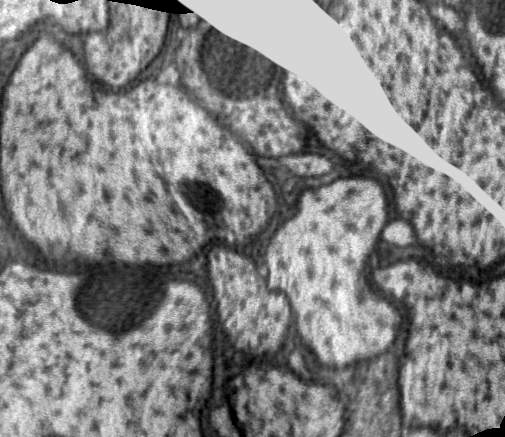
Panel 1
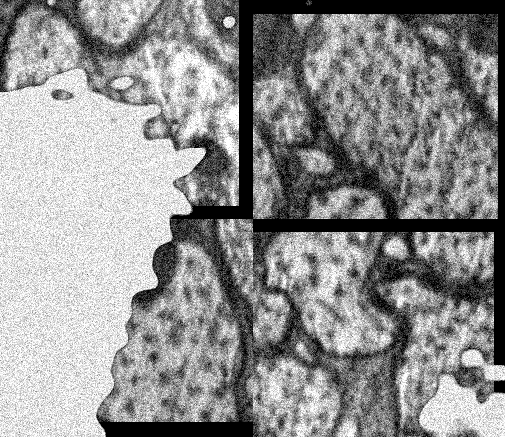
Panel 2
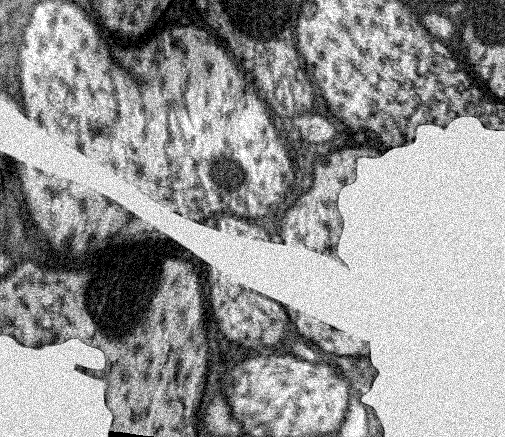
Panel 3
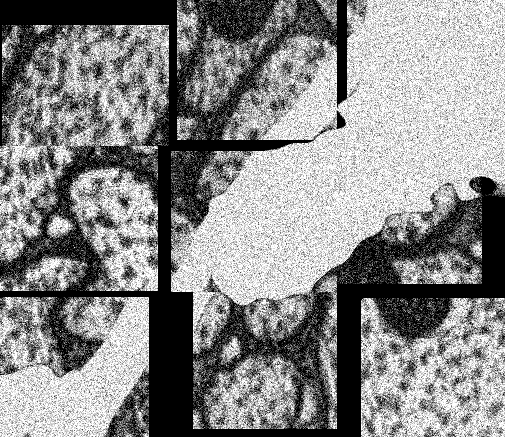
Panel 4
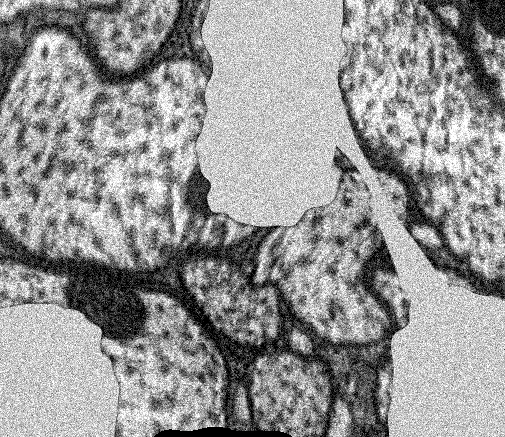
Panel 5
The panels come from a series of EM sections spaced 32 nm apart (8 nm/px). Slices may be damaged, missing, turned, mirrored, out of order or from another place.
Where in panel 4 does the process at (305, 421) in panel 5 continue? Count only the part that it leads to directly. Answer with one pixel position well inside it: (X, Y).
(253, 405)

